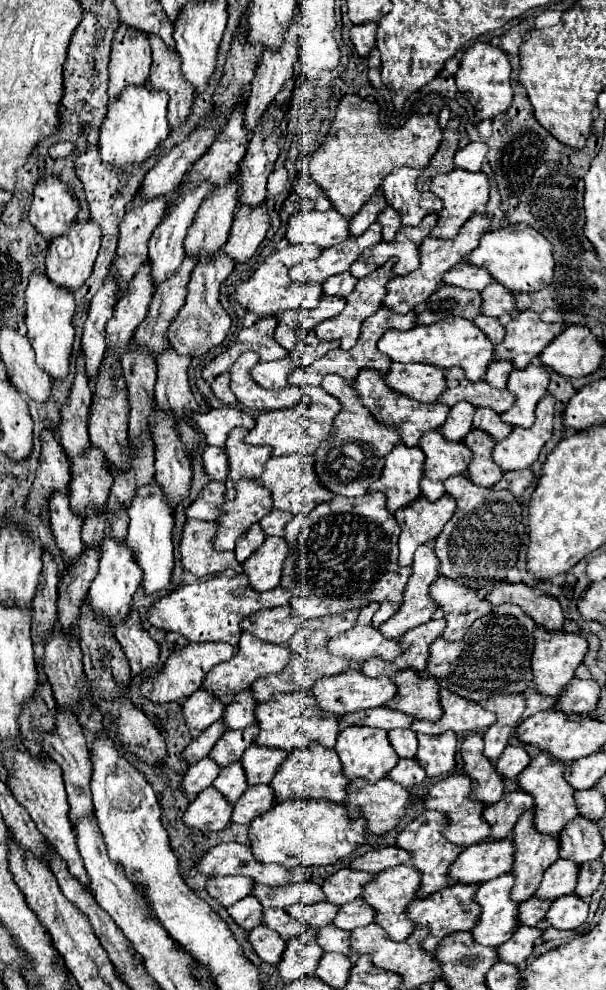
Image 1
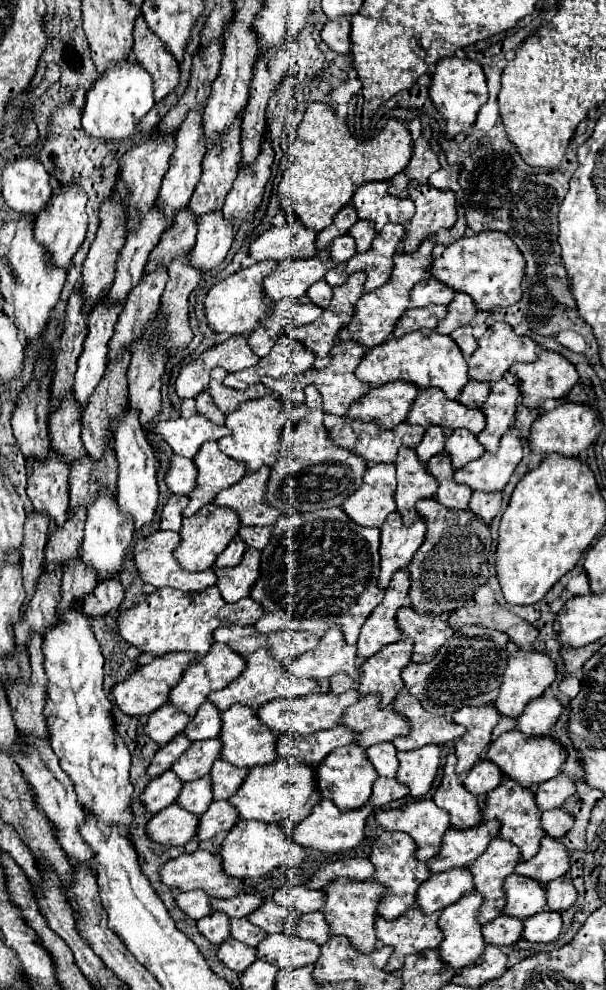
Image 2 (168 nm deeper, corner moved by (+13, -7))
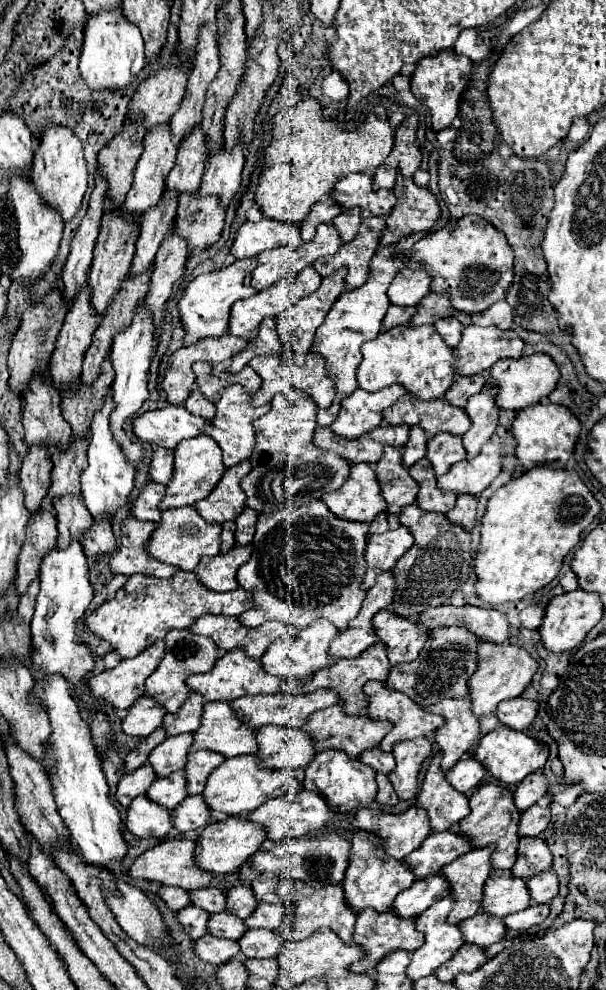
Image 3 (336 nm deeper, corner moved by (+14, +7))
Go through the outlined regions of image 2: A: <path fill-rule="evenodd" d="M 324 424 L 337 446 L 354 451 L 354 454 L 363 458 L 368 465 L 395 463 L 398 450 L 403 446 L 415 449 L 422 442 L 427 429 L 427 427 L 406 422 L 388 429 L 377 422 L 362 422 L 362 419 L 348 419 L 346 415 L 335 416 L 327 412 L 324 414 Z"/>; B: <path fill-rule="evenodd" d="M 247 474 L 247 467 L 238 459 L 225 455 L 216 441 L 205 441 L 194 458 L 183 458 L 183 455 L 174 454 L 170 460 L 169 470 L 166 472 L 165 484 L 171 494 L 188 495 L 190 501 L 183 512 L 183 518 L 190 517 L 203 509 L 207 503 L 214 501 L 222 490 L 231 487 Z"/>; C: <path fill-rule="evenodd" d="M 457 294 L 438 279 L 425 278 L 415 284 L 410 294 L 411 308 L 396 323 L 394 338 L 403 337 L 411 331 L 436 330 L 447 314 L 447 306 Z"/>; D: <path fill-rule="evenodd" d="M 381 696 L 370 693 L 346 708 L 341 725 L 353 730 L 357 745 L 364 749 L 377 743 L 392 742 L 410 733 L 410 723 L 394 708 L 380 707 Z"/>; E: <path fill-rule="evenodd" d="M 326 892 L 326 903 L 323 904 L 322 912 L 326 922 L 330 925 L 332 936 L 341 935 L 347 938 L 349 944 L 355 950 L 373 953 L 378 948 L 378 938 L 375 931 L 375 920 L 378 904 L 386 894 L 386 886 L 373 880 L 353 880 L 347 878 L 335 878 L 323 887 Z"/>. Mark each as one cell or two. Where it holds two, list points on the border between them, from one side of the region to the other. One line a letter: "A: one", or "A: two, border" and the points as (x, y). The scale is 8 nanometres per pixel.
A: one
B: two, border (193, 458), (192, 460), (197, 469), (197, 481), (189, 495)
C: two, border (446, 306), (440, 303), (433, 303), (411, 308)
D: one
E: one

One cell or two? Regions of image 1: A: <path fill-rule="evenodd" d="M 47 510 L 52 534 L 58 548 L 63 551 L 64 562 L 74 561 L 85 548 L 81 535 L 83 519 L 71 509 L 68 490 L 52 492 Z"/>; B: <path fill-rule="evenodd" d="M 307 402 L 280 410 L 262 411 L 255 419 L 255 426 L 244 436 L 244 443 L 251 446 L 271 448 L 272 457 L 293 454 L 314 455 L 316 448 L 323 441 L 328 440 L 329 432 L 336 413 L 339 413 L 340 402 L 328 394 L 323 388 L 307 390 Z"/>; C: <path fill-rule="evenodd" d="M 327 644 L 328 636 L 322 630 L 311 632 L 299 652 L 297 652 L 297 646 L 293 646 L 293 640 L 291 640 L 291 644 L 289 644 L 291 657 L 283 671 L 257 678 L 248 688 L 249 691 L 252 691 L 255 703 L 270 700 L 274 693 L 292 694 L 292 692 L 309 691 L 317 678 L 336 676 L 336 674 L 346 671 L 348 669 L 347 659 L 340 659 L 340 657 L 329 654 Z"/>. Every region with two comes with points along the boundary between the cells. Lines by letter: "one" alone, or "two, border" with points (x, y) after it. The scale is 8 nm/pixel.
A: one
B: one
C: one

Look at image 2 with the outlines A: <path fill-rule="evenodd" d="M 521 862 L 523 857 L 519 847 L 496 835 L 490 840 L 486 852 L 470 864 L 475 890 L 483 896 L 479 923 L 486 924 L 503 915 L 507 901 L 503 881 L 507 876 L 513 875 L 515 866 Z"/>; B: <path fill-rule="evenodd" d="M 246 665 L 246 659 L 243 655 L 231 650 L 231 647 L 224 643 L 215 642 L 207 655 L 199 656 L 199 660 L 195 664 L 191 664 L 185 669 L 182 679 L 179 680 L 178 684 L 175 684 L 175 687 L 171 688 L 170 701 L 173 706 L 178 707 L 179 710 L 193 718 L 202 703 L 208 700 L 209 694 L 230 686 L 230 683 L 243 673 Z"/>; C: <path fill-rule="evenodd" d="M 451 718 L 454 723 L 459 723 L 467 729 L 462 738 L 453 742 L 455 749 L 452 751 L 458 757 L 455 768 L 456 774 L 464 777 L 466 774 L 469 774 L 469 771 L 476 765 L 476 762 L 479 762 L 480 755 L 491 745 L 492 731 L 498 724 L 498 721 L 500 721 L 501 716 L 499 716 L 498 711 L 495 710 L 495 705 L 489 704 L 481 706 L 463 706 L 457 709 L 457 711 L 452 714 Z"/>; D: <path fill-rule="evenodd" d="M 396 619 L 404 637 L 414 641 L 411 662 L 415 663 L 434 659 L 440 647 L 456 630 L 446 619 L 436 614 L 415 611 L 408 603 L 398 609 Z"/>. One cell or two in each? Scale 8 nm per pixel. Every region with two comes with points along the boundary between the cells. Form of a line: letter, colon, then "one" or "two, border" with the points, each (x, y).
A: one
B: one
C: one
D: one

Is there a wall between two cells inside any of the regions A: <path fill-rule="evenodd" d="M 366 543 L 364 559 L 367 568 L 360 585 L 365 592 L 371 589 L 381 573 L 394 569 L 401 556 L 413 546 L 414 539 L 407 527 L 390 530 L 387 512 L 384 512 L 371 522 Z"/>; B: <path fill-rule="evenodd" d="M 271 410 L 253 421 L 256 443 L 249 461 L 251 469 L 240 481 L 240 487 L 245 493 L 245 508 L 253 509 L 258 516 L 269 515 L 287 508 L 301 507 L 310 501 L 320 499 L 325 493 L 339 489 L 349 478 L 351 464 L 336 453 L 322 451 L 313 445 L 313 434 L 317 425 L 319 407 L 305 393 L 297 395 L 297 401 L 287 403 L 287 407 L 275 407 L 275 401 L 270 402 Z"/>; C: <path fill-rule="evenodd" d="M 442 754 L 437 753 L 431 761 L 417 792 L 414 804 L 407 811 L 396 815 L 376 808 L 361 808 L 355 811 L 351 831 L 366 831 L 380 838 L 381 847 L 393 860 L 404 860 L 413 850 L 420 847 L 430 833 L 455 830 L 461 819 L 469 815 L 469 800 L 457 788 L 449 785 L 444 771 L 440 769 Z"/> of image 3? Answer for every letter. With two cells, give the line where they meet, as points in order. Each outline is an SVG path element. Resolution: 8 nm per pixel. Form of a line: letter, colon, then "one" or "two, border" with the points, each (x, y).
A: one
B: one
C: two, border (413, 804), (422, 808), (427, 813), (429, 830), (431, 832)

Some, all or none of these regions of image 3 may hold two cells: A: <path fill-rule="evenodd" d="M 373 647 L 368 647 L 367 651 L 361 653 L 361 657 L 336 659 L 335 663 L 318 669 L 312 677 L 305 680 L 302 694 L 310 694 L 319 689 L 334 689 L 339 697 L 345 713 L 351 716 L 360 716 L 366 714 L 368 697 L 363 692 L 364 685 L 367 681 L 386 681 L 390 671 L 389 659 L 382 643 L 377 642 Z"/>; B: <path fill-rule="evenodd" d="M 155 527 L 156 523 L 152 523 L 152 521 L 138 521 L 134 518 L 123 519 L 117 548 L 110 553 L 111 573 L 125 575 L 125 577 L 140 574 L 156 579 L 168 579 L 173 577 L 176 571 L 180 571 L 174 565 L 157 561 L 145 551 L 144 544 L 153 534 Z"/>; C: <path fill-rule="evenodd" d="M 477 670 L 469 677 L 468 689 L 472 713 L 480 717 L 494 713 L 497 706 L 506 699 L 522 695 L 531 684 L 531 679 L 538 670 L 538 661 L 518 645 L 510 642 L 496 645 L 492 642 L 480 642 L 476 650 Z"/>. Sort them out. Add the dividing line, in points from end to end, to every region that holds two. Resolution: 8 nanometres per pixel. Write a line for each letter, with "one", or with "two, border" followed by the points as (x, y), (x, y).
A: one
B: one
C: one

